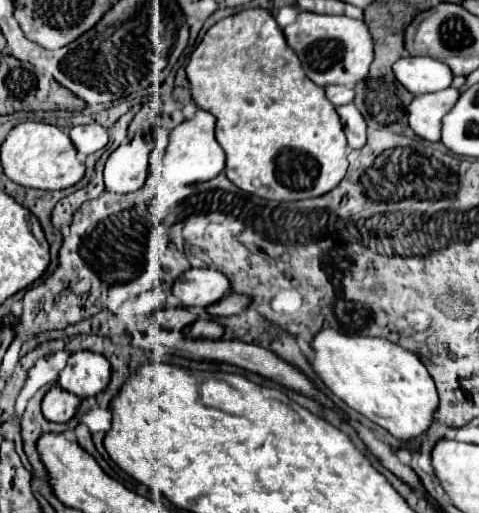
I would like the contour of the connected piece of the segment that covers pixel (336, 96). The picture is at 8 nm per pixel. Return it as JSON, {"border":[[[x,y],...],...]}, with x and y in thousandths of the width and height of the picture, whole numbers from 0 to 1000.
{"border":[[[689,166],[689,170],[681,170],[681,189],[697,201],[697,209],[731,205],[731,201],[739,201],[739,173],[727,173],[714,166]]]}

